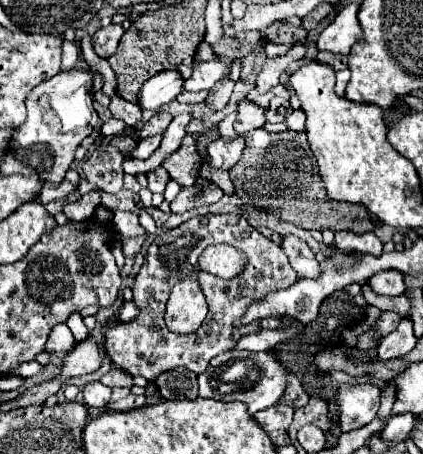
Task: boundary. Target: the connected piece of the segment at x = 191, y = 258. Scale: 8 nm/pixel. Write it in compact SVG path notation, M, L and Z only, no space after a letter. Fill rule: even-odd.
M235 213L193 217L185 221L183 225L161 233L149 245L145 261L133 285L133 303L141 309L141 313L137 319L129 323L115 323L105 331L105 351L119 369L127 371L129 375L141 375L147 381L153 381L155 375L175 369L175 367L187 367L195 373L203 373L203 369L207 369L207 363L215 355L231 351L239 335L259 331L259 323L255 323L251 331L231 331L231 323L239 319L239 315L243 315L243 311L247 309L247 303L263 299L263 295L271 291L285 289L293 285L295 281L297 281L297 275L287 263L287 255L283 255L283 249L275 241L269 241L261 233L257 233L257 229L251 227L245 217L235 215ZM213 243L227 243L243 251L249 259L247 269L237 279L229 279L229 281L201 271L199 285L209 305L207 319L191 335L171 333L163 321L169 291L179 281L179 277L191 271L191 267L197 263L203 249Z

